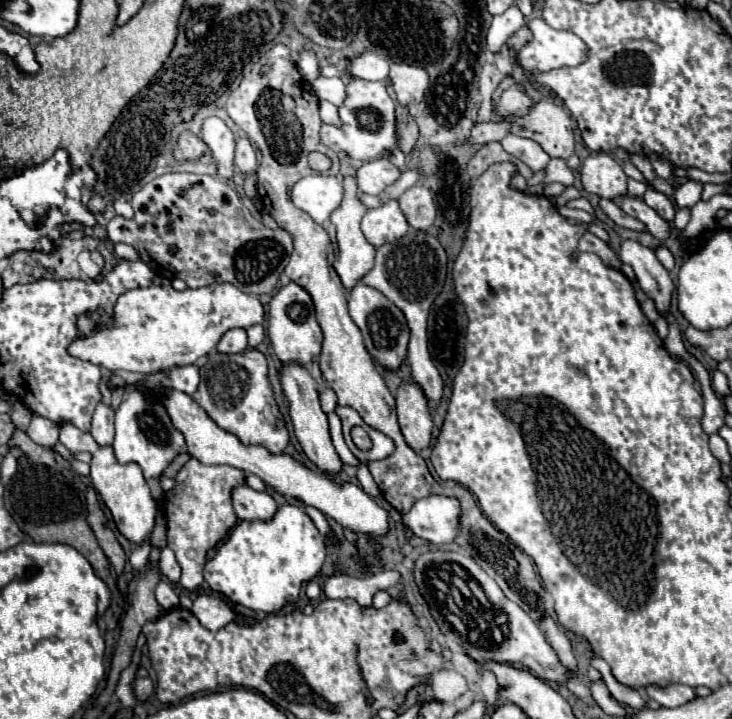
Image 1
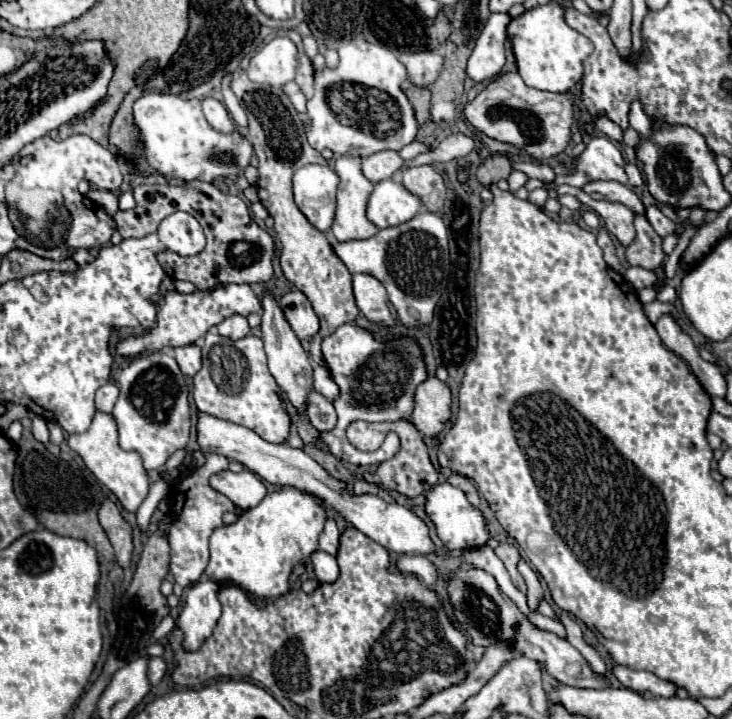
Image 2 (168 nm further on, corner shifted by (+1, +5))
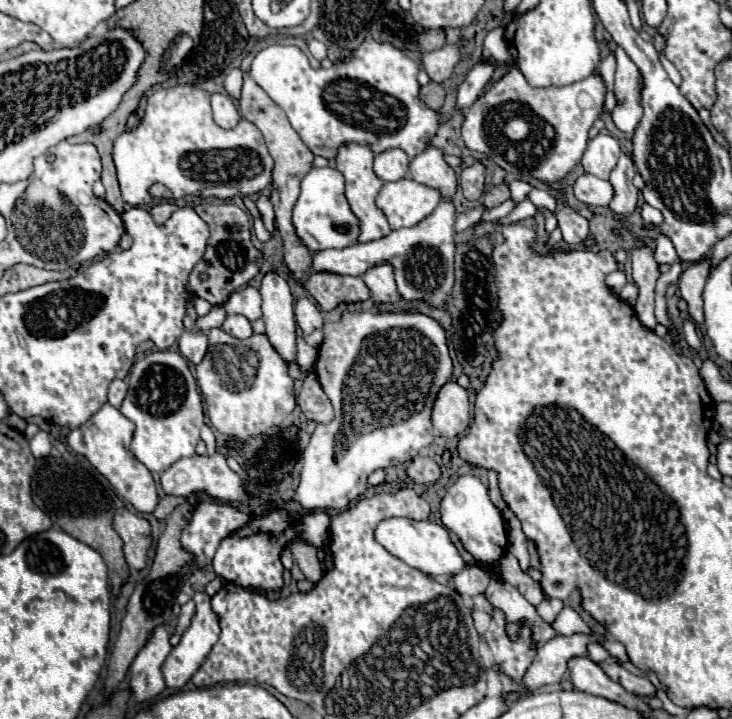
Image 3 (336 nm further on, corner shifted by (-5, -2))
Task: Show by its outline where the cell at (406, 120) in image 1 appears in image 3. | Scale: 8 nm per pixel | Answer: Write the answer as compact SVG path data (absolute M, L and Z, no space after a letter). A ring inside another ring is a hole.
M428 82L426 86L422 86L420 88L420 96L422 96L422 100L430 106L430 108L436 108L436 110L440 110L440 106L444 104L444 88L442 88L442 84L438 84L438 82Z

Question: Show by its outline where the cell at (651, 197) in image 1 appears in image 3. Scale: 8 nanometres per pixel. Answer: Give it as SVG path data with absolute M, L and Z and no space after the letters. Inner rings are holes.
M658 236L658 238L656 238L654 258L656 258L656 262L658 262L660 266L662 266L662 264L674 264L674 262L678 260L676 250L672 248L672 242L670 242L666 236Z

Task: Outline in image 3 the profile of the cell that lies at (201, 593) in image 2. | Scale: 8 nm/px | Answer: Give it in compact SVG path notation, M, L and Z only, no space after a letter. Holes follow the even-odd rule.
M196 592L192 596L192 600L196 602L196 616L192 618L190 628L182 634L180 642L172 648L172 652L168 654L168 658L162 664L162 674L164 674L166 686L170 686L170 688L182 688L192 678L192 674L200 668L200 664L204 662L204 658L212 650L212 646L216 644L218 634L220 634L218 620L216 620L216 616L212 616L212 608L208 608L210 596L206 592Z

